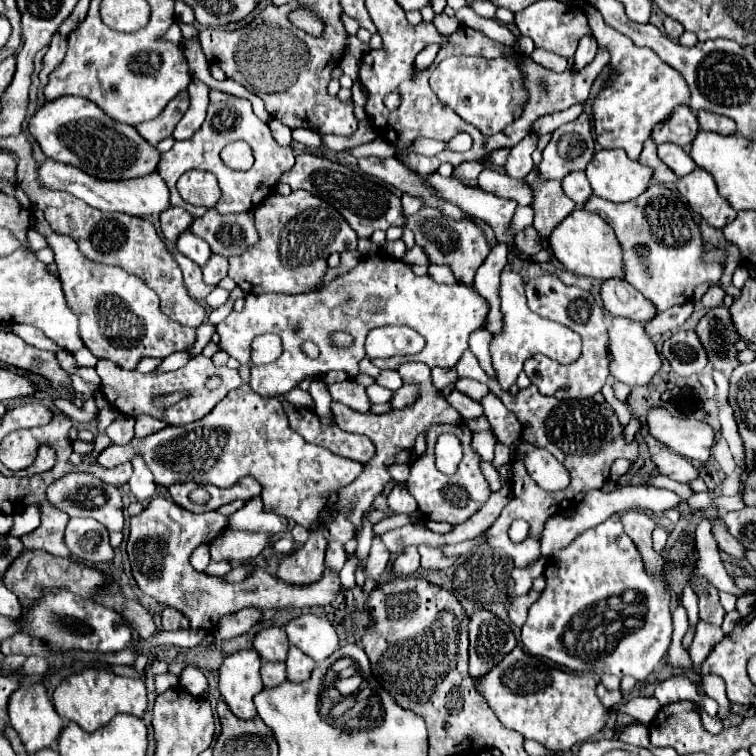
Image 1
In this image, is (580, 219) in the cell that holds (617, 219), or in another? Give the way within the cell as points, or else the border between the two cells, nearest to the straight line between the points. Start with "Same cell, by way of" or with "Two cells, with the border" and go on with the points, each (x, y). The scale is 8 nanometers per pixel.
Two cells, with the border (583, 207), (586, 211), (599, 215), (615, 231), (616, 237), (623, 249), (623, 260), (625, 263), (624, 280)

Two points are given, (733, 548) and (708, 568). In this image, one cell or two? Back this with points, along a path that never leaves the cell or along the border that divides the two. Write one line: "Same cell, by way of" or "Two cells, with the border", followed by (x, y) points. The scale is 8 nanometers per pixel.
Two cells, with the border (718, 517), (713, 518), (711, 520), (710, 531), (713, 533), (714, 539), (716, 539), (716, 543), (718, 544), (720, 551)

